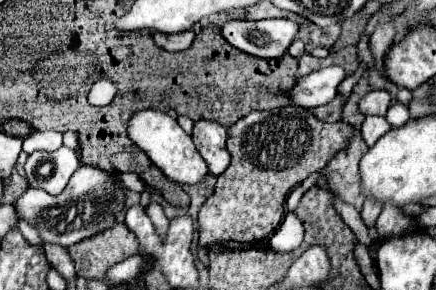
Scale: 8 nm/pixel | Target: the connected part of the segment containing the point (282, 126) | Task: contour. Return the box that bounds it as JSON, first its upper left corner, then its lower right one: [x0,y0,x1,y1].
[198,103,354,245]

